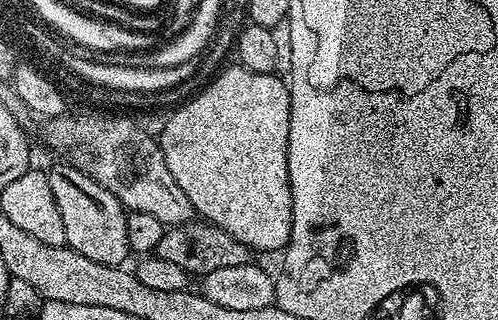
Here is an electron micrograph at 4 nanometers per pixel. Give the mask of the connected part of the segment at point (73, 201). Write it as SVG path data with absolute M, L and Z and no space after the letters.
M61 161L58 167L48 168L47 174L51 181L51 193L55 193L55 205L59 205L59 214L63 217L63 233L65 234L65 242L73 251L83 253L83 257L91 257L91 261L95 261L99 265L111 265L112 267L120 267L126 261L125 258L130 258L131 252L127 245L127 221L125 216L127 214L126 208L122 207L121 202L113 196L107 189L103 189L103 185L99 185L99 181L95 181L87 173L83 173L78 167L74 167L72 163L68 161Z

